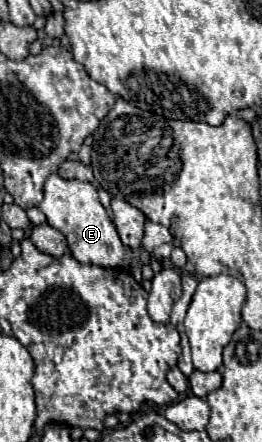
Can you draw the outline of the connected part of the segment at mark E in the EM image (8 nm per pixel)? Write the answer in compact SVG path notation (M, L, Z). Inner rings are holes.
M51 174L45 182L45 198L37 208L45 214L47 222L53 228L63 232L69 250L77 262L97 264L103 268L121 268L125 264L125 248L103 204L99 202L99 194L93 188L93 184L79 180L65 180L59 174Z

